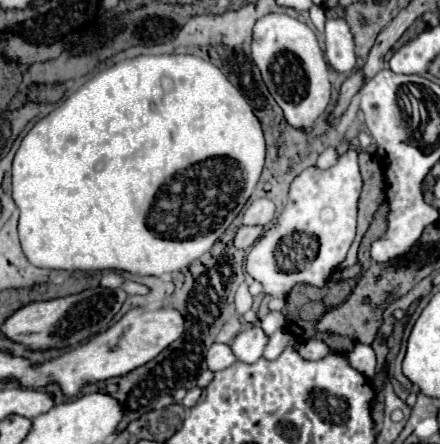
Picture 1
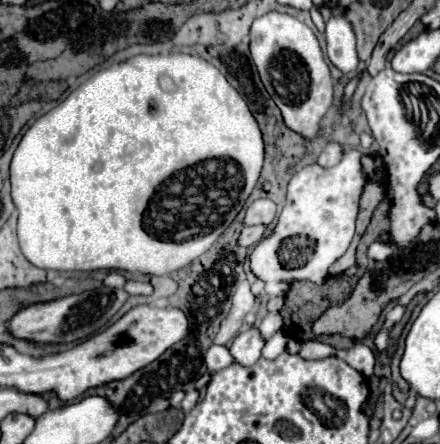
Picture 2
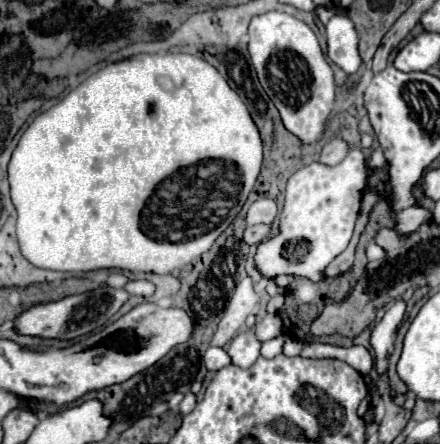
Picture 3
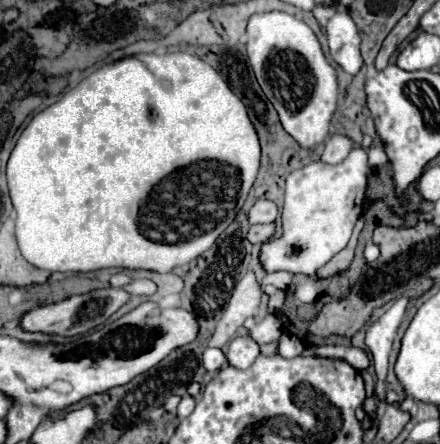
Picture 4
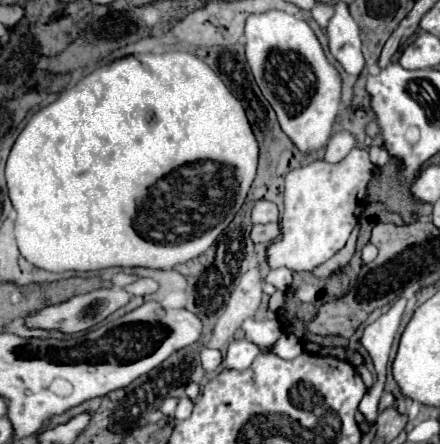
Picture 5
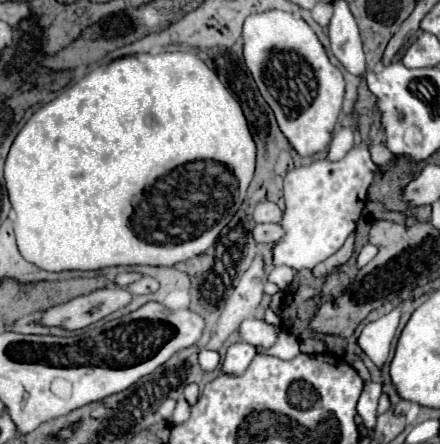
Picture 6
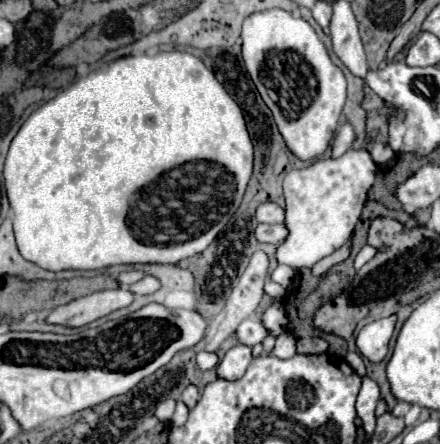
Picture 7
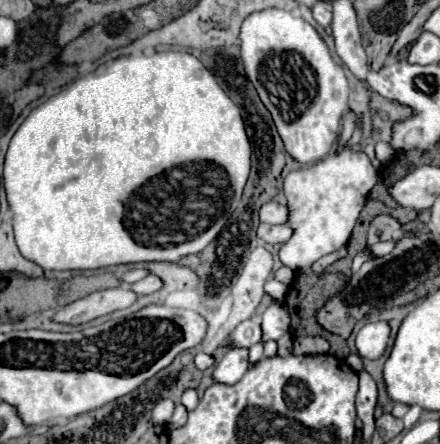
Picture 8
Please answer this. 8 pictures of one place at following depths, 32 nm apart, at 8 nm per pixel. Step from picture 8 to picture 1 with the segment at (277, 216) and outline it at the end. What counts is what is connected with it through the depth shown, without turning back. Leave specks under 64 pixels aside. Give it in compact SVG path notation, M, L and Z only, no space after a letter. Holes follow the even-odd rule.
M268 198L254 200L244 212L244 224L248 226L254 226L254 224L266 226L272 222L272 218L274 218L274 202Z

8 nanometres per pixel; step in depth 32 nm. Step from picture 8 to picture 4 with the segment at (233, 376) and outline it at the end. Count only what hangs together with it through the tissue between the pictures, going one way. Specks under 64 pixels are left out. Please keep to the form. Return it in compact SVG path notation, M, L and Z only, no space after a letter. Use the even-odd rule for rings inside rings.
M240 336L230 342L230 348L226 352L228 366L234 366L238 370L246 370L252 366L256 356L260 354L260 346L250 336Z

